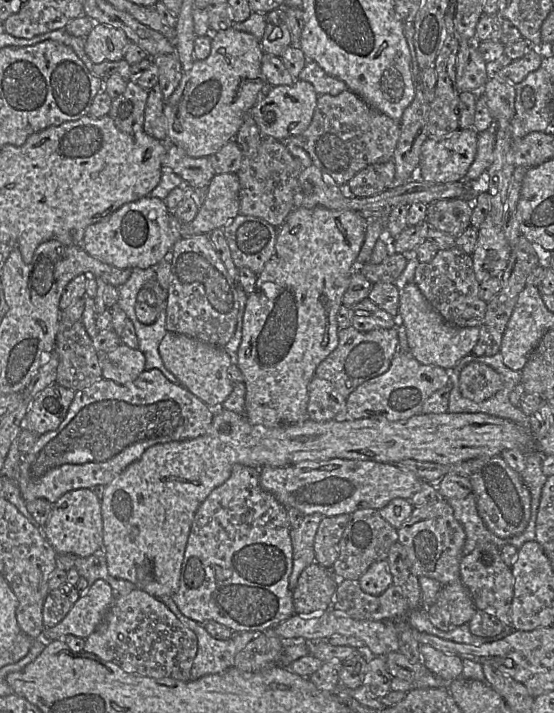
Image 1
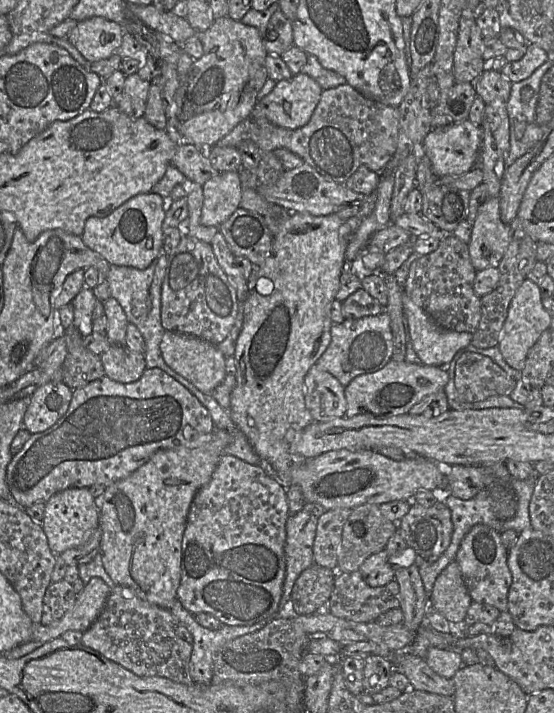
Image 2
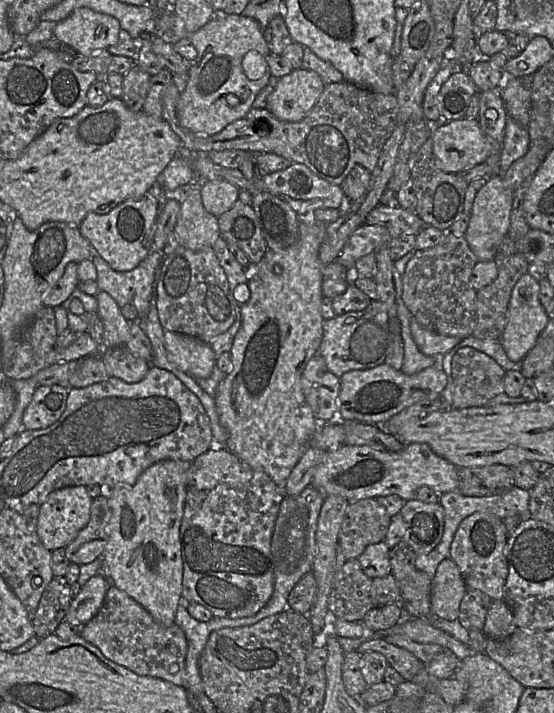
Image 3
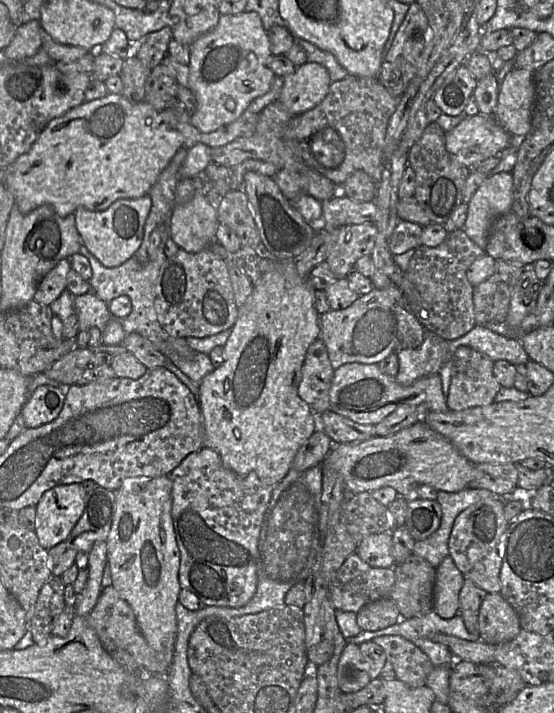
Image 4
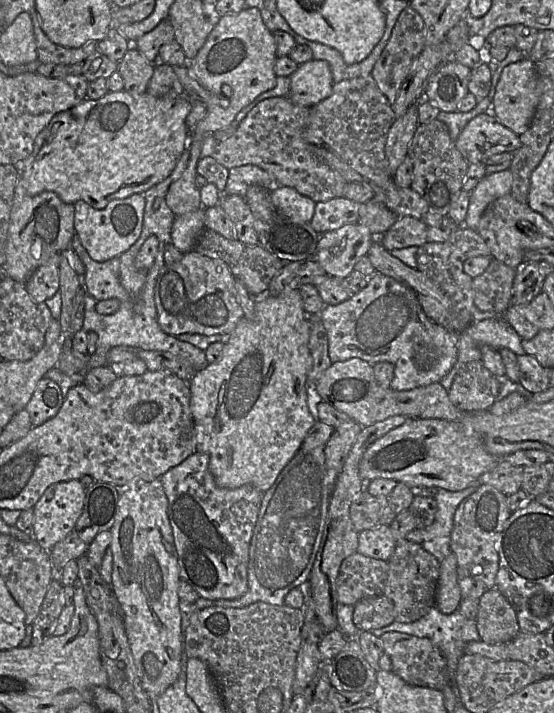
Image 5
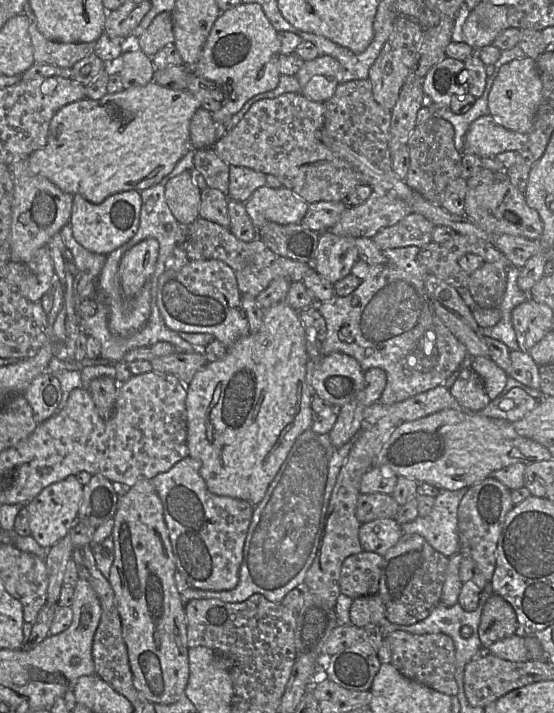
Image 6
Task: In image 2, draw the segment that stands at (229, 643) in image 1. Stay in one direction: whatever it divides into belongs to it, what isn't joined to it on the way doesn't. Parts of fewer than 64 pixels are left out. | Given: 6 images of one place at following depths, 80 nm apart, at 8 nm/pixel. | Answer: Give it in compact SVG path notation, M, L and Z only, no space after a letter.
M178 599L173 602L169 610L187 628L193 637L189 671L194 683L202 686L211 683L214 656L227 642L239 636L256 632L270 621L262 620L245 626L222 624L218 630L211 630L200 625Z

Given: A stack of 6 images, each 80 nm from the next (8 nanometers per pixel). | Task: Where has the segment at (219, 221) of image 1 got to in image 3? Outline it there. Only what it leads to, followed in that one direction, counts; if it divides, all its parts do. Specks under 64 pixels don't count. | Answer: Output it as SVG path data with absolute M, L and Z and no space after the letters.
M226 180L203 181L202 202L207 212L220 217L239 199L240 190Z

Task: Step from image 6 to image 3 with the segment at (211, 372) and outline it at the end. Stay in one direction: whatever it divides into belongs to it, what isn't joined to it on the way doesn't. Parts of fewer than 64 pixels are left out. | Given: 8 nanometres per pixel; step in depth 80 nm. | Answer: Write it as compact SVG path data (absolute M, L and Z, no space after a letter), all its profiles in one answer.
M300 216L297 242L286 249L268 249L257 268L247 274L250 296L240 307L241 327L229 352L233 369L214 395L221 425L228 432L226 449L252 469L267 474L283 491L284 483L317 429L317 419L303 395L301 377L308 361L318 353L323 337L324 264L319 260L319 248L326 235L326 226L314 216Z

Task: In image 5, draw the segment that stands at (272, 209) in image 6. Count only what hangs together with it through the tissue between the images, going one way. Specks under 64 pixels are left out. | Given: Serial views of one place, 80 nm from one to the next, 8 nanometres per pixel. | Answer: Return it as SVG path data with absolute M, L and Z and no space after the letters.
M276 185L270 190L270 199L280 214L293 221L309 223L313 218L316 202L293 188Z

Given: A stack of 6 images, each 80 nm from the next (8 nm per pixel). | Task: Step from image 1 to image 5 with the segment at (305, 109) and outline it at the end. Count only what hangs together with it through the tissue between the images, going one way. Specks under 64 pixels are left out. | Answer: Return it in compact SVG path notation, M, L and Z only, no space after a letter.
M311 59L298 66L289 76L287 97L300 106L312 107L332 94L333 76L325 60Z

